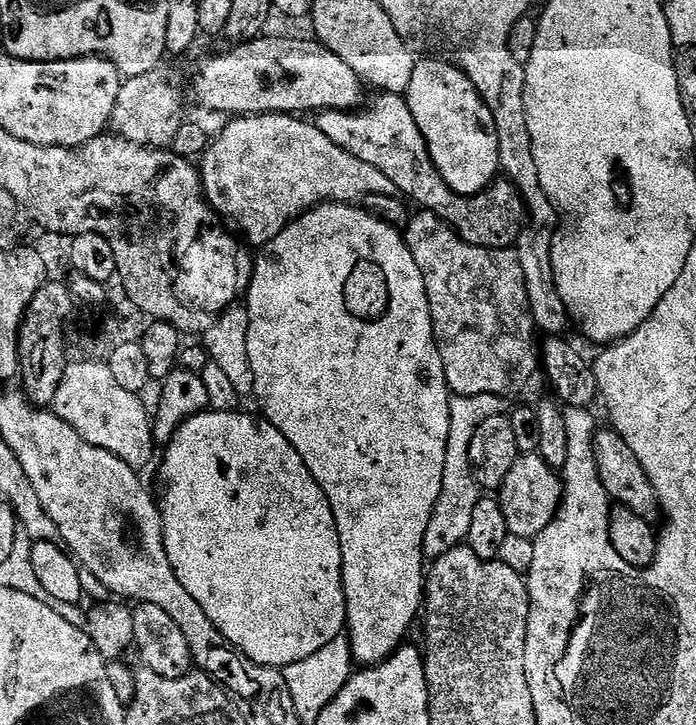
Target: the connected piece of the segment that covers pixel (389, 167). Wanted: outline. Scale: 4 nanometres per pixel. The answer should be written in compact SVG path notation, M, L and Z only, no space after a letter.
M389 92L377 95L375 98L377 100L372 105L369 103L359 110L351 112L328 110L319 113L314 120L316 128L322 130L322 134L326 134L326 138L330 138L330 142L334 142L334 146L342 146L342 150L354 154L354 158L362 158L363 162L373 165L375 169L382 170L386 177L394 182L401 197L409 198L408 196L412 196L411 203L413 205L415 205L414 203L420 204L416 206L425 212L434 213L439 220L444 220L452 228L455 228L456 233L466 242L479 248L513 247L526 227L526 221L524 221L526 201L516 189L516 185L507 178L500 178L492 183L487 190L476 196L460 196L454 190L450 190L450 186L446 186L442 174L438 174L438 170L430 158L428 143L422 138L422 130L418 130L418 122L414 122L414 114L410 114L407 99Z

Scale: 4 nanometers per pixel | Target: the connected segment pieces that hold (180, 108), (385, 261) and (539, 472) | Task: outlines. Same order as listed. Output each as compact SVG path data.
M168 62L150 70L146 74L127 77L118 90L118 102L114 102L114 114L110 125L111 131L121 139L143 148L167 149L174 142L174 134L178 134L180 127L186 123L184 116L184 92L186 96L186 80L176 68L171 68Z
M320 204L316 208L311 208L309 212L302 213L296 220L282 230L269 242L259 249L260 257L255 257L254 263L250 268L250 279L246 284L246 296L248 292L248 301L246 307L248 310L248 333L246 334L246 354L250 362L250 370L254 374L254 386L252 387L252 396L256 404L260 407L259 415L268 420L298 450L298 455L302 457L302 462L306 462L306 470L314 474L318 486L322 486L322 494L330 502L334 510L334 522L338 526L338 538L342 546L342 562L344 563L344 597L346 598L346 635L349 640L349 646L352 648L352 659L357 665L371 666L381 664L388 656L393 656L397 648L405 643L404 635L412 628L412 623L417 623L418 617L422 612L424 603L424 585L426 583L426 557L424 554L424 539L426 538L426 526L434 514L434 506L438 502L438 494L442 494L442 469L446 466L446 446L450 442L450 402L452 396L446 382L446 370L442 366L442 354L436 345L436 331L432 325L432 315L430 314L430 302L426 294L426 282L422 278L422 270L418 270L418 262L414 262L414 254L410 254L407 242L404 241L401 229L391 228L386 222L382 222L376 216L371 216L363 208L356 204Z
M539 454L521 455L510 466L506 482L498 489L498 499L502 514L506 514L508 534L520 538L533 539L555 518L560 508L560 499L564 496L562 476L557 469L547 464Z

